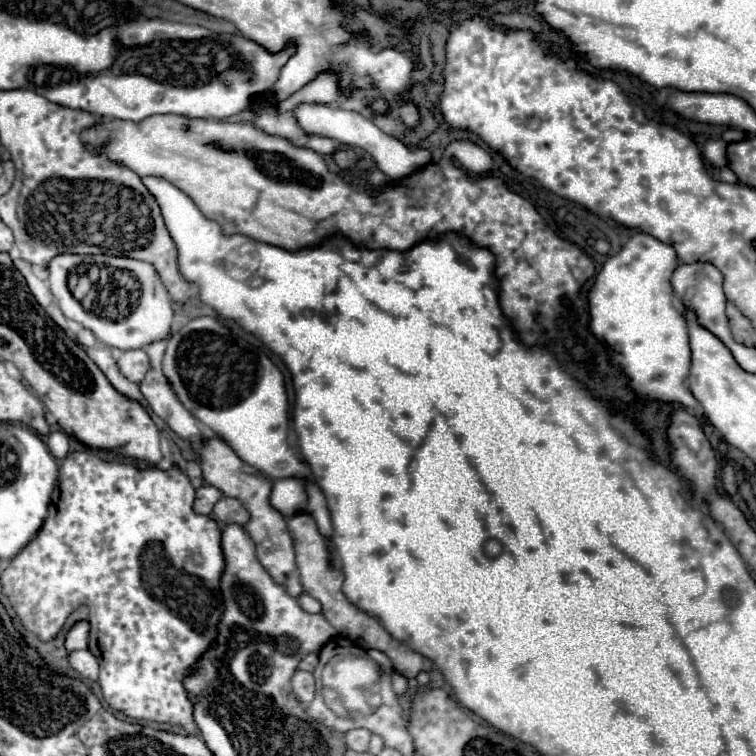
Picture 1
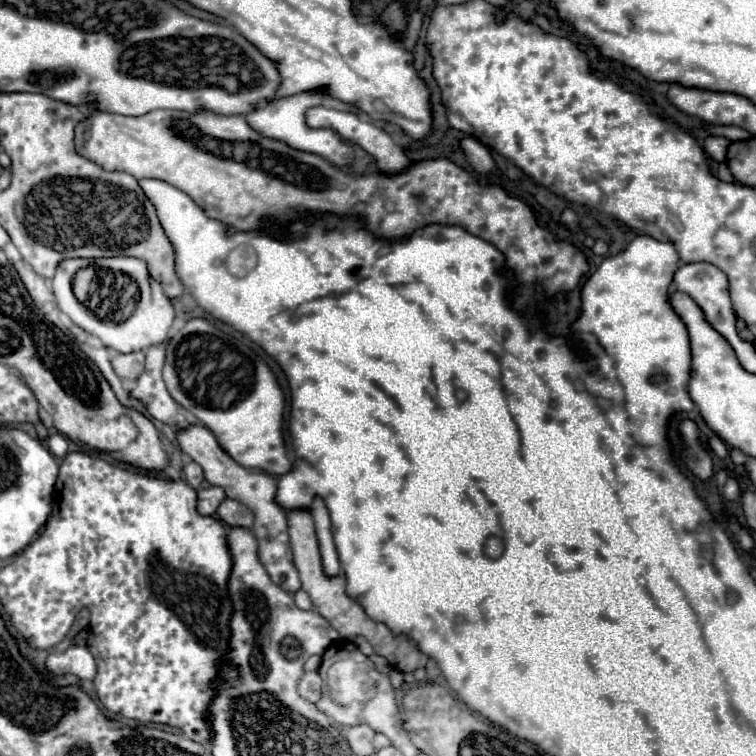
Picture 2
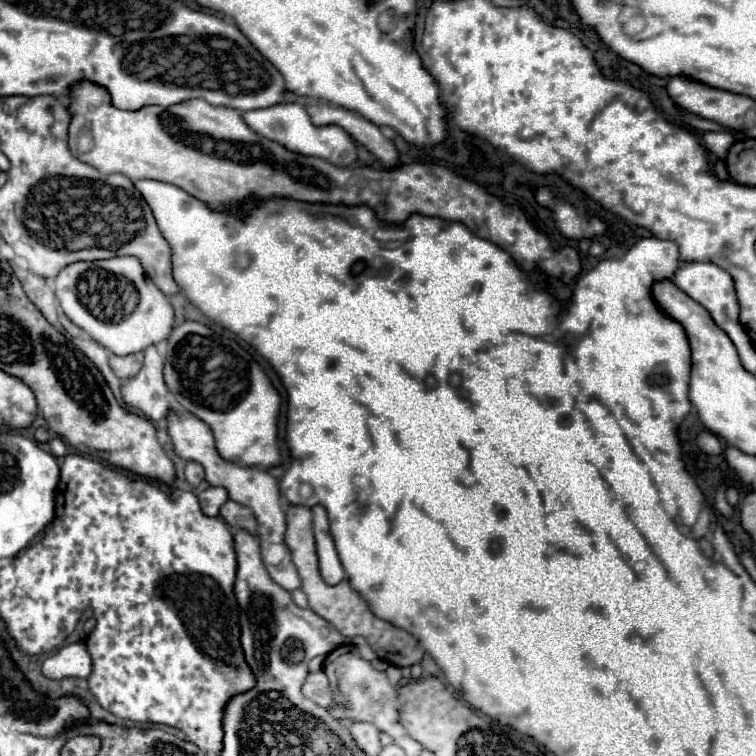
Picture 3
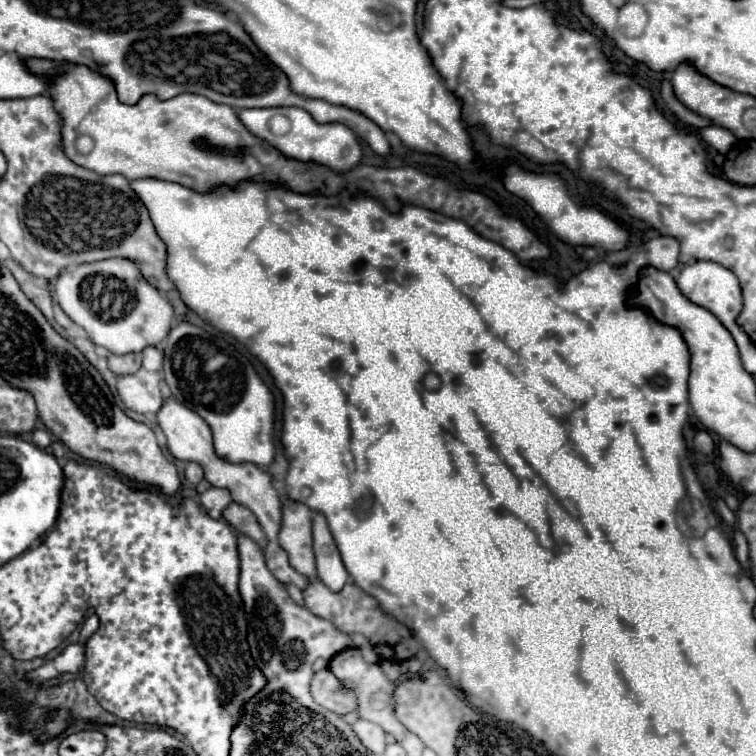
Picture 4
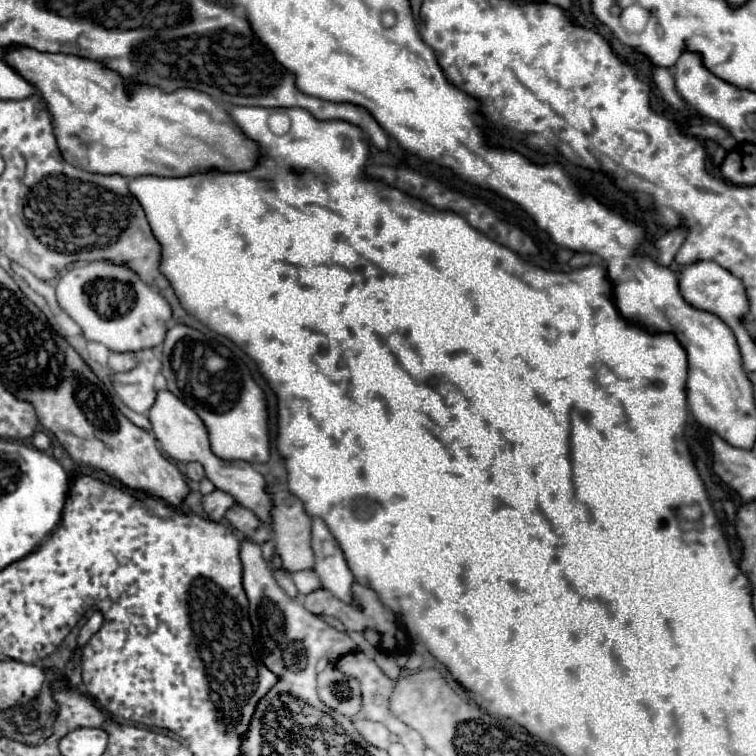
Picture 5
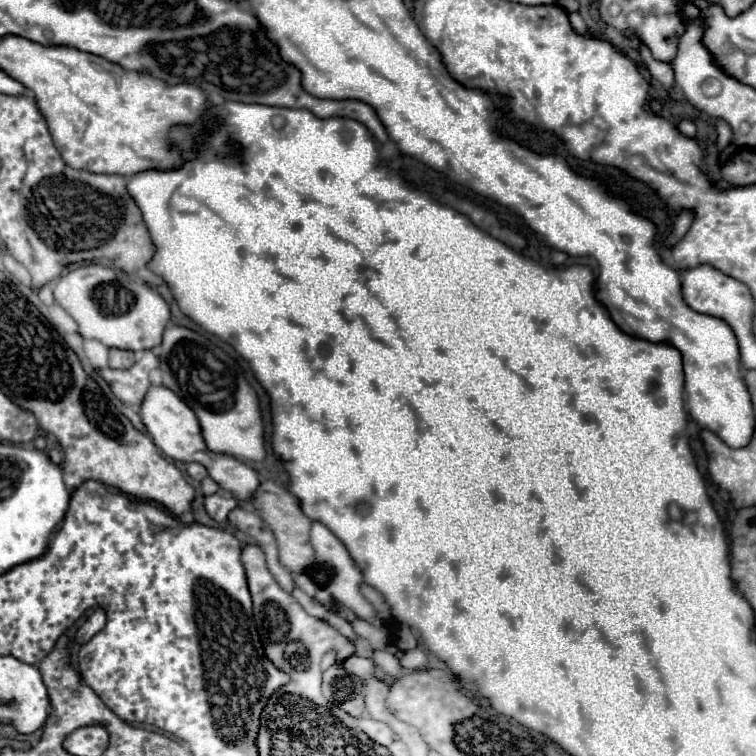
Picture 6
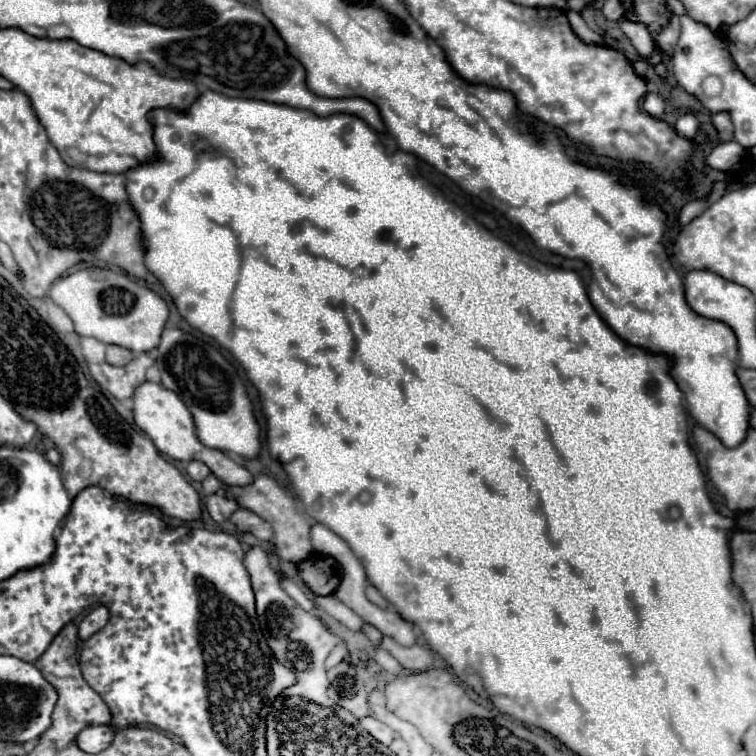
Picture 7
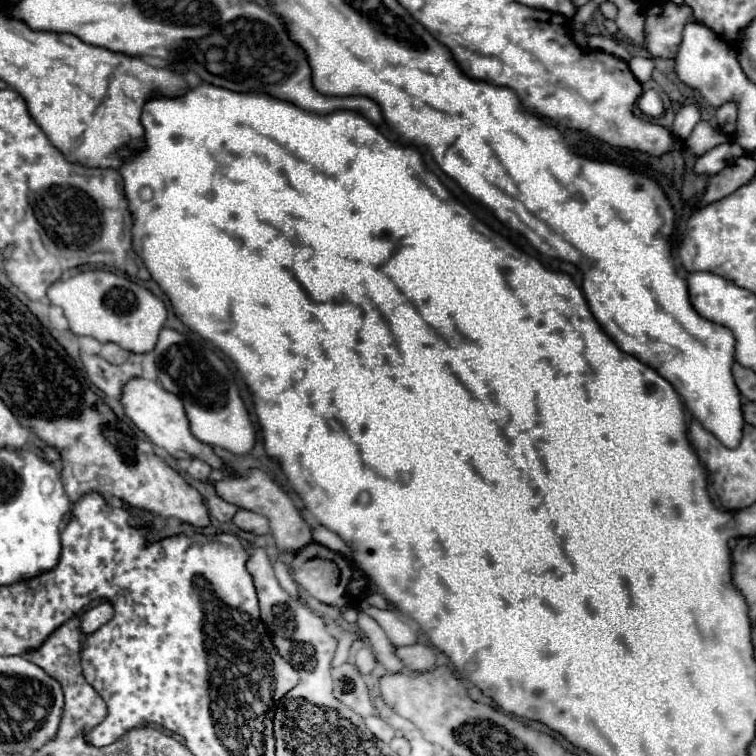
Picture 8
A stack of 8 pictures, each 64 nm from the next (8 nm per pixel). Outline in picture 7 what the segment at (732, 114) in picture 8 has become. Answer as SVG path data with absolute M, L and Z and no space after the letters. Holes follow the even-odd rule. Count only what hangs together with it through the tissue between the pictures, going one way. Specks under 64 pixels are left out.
M718 112L718 114L712 116L712 122L714 122L716 130L718 130L718 140L720 142L728 142L732 138L732 132L734 132L730 114L728 112Z

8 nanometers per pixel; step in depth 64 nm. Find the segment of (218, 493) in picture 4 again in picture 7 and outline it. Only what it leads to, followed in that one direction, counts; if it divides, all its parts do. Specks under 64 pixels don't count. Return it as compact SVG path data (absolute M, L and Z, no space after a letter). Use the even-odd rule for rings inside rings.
M210 494L206 498L206 510L210 512L210 516L216 520L216 522L224 522L228 520L228 516L232 516L240 506L236 504L236 500L232 498L226 498L222 494Z

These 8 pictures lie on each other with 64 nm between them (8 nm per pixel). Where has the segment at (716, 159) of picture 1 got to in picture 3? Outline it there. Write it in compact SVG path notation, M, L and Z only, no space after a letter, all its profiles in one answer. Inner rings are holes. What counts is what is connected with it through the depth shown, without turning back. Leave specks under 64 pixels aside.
M704 132L702 140L708 150L712 150L718 158L724 158L728 148L736 142L736 136L732 132Z

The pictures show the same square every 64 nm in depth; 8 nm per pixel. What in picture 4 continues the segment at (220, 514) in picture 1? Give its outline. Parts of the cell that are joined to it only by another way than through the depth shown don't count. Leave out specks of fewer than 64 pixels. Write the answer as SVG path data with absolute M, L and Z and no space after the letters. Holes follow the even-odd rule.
M232 502L232 504L224 510L224 514L222 514L222 516L224 516L224 520L226 520L234 530L238 530L240 534L250 536L252 540L256 540L256 542L260 544L260 548L262 548L262 550L266 548L268 538L266 538L266 534L264 534L264 530L262 530L262 526L258 524L256 516L254 516L246 506Z

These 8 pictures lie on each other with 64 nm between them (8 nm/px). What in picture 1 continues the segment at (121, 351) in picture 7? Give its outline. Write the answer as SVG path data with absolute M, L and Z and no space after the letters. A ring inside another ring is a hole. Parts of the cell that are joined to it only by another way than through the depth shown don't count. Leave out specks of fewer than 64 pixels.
M128 350L122 352L116 360L120 372L130 380L130 382L140 382L142 376L146 376L146 368L150 368L150 360L144 350Z

